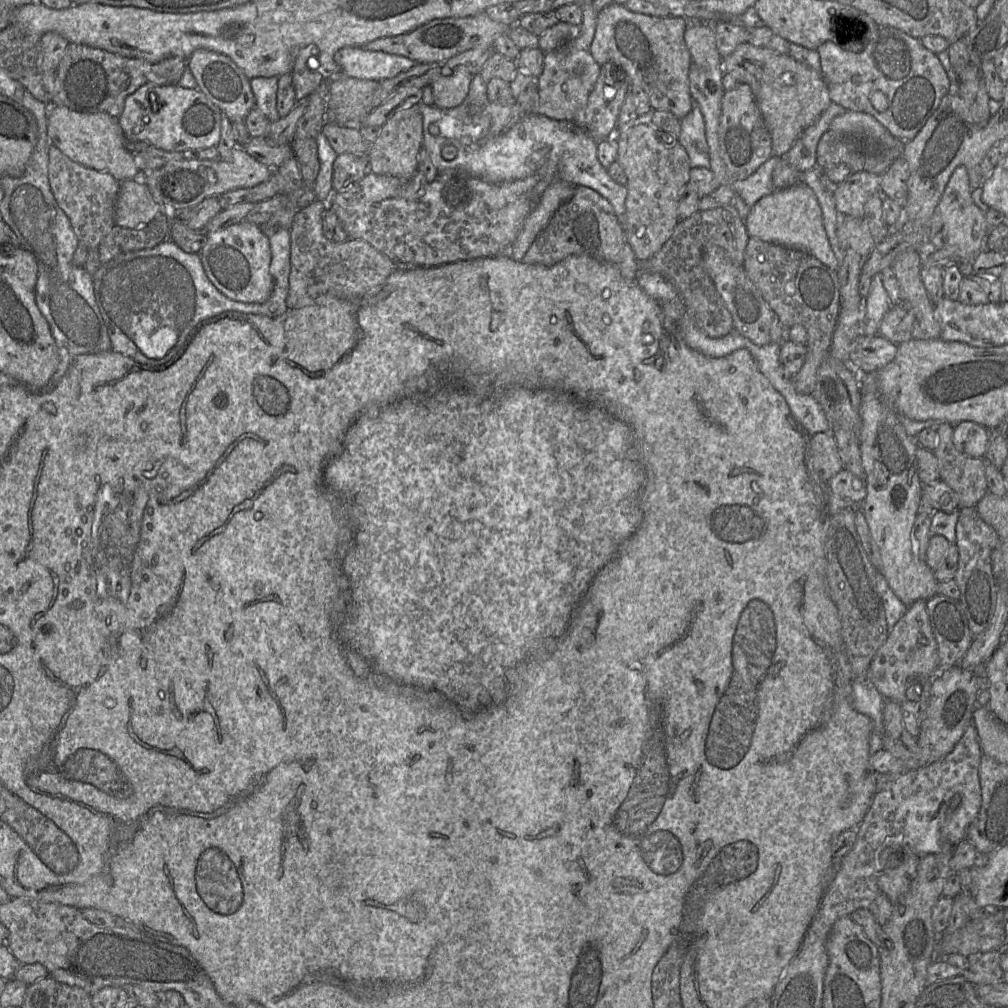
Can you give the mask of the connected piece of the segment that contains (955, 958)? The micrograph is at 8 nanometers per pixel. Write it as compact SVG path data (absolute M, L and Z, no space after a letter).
M1001 951L977 952L967 956L952 954L945 960L961 970L961 976L974 985L997 984L1004 979Z

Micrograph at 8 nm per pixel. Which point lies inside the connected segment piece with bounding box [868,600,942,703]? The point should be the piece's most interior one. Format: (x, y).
(910, 649)

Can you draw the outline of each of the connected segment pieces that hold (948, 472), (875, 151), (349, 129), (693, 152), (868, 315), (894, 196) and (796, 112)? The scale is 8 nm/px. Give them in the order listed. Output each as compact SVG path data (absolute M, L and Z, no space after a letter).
M936 424L936 447L932 451L937 458L940 480L946 483L958 497L958 510L976 506L987 489L984 458L974 458L960 452L953 442L954 425Z
M829 130L821 137L817 146L817 167L825 171L843 163L852 173L861 172L864 171L867 159L884 156L885 147L882 144Z
M328 120L322 127L322 133L338 155L353 153L368 156L370 143L363 138L358 126L343 126Z
M694 103L691 111L681 119L679 143L685 148L691 168L710 168L710 152L706 139L705 120L700 107Z
M880 274L872 278L871 289L864 301L865 312L863 319L863 335L878 334L879 325L892 307L889 302L886 290Z
M902 156L881 175L880 192L883 197L890 198L899 206L905 207L907 203L908 186L910 177L909 164Z
M743 43L723 59L723 70L751 87L771 136L772 153L779 157L791 149L804 130L814 124L832 103L821 74L790 54Z

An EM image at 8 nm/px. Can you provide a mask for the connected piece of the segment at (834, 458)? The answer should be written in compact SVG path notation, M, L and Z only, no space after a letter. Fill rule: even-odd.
M818 432L810 436L807 464L810 470L825 483L844 468L832 433Z

